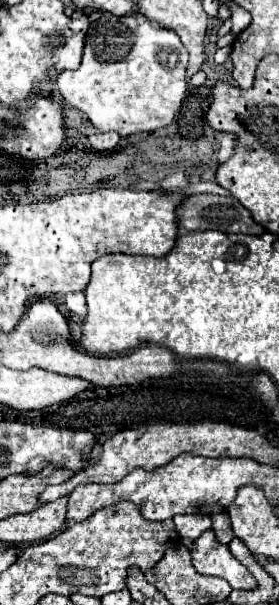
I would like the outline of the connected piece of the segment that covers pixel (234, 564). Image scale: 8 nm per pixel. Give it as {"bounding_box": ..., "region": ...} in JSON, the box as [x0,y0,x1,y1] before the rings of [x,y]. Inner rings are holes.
{"bounding_box":[191,533,257,589],"region":[[[203,533],[191,545],[193,565],[203,575],[217,575],[225,579],[233,589],[255,589],[257,581],[251,571],[241,565],[227,549],[227,545],[219,545],[215,533]]]}

